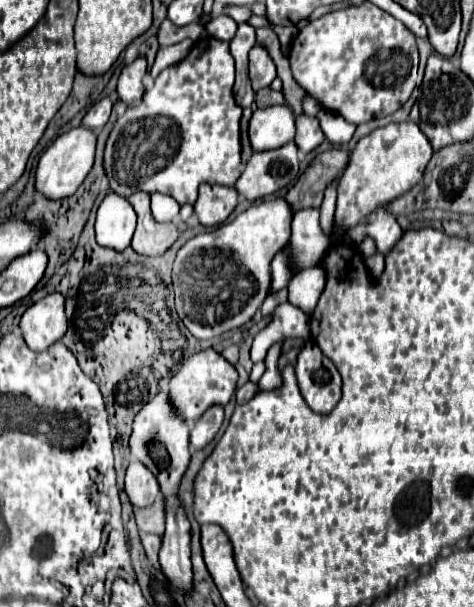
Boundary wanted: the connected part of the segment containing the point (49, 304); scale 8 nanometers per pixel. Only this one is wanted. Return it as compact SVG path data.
M57 292L31 304L21 316L19 328L27 346L35 352L47 350L51 344L63 338L67 330L65 298Z

